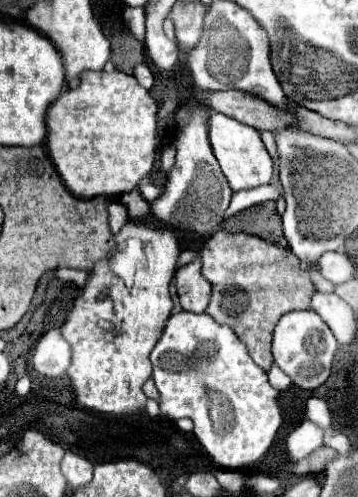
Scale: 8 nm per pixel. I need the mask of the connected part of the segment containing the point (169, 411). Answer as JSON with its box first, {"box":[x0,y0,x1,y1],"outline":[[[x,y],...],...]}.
{"box":[150,314,282,470],"outline":[[[170,314],[162,336],[150,352],[150,362],[152,380],[160,392],[160,414],[170,420],[190,418],[194,422],[194,436],[218,466],[228,470],[246,468],[268,452],[282,424],[278,390],[270,386],[268,374],[250,358],[246,346],[228,326],[220,326],[208,314]]]}

